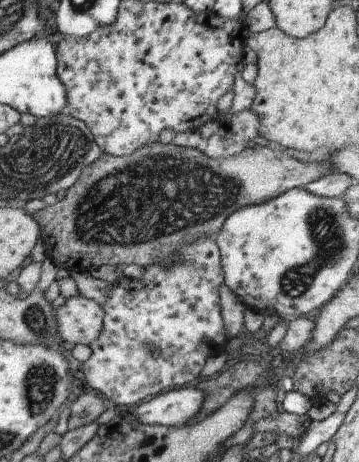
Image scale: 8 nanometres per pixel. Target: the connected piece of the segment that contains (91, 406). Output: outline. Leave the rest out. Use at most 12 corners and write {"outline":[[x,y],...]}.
{"outline":[[88,387],[70,406],[68,431],[94,423],[106,411]]}

